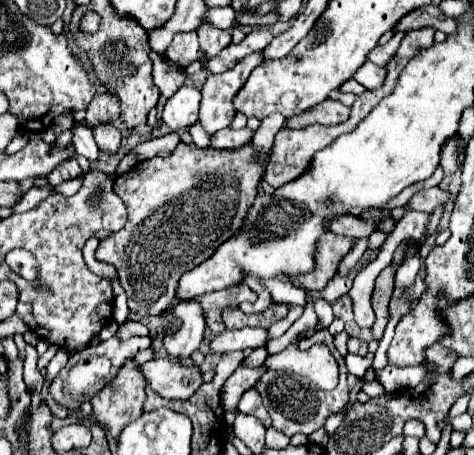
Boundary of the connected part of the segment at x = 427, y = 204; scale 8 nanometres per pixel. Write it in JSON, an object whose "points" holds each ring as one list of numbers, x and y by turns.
{"points":[[432,187,432,189,416,193,408,201,408,207,414,209,414,211,426,211,426,213,430,213,436,207,444,207,448,201,450,201,450,191,444,191,442,187]]}

